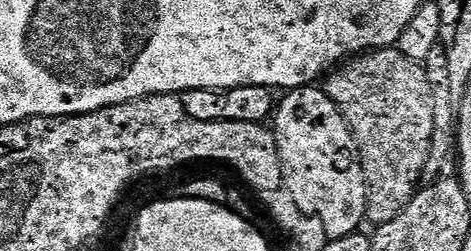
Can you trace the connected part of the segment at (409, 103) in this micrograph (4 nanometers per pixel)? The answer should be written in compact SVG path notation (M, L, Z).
M387 47L349 58L325 81L326 93L346 120L360 154L362 171L366 174L369 220L390 221L418 192L418 180L424 177L430 158L434 100L426 66L408 59L397 47Z

